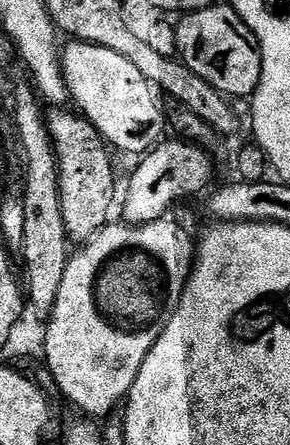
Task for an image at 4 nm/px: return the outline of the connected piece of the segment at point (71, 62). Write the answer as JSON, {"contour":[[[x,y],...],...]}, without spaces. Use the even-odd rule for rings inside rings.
{"contour":[[[71,40],[62,47],[61,61],[70,99],[73,104],[75,102],[78,113],[94,124],[108,147],[114,148],[116,151],[118,151],[117,149],[124,150],[127,154],[143,156],[164,141],[165,110],[159,107],[159,102],[155,99],[156,91],[151,83],[145,80],[145,76],[141,76],[140,70],[132,62],[125,60],[125,56],[121,56],[109,48]]]}

